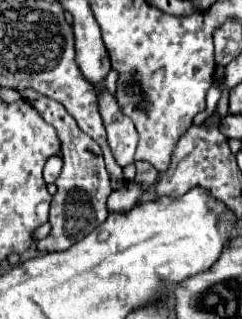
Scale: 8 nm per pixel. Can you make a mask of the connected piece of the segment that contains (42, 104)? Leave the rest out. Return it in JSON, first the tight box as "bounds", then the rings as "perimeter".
{"bounds":[20,91,112,253],"perimeter":[[[20,91],[20,93],[26,97],[26,101],[32,107],[36,107],[40,111],[40,115],[46,119],[46,123],[50,123],[56,129],[56,133],[62,141],[60,155],[64,159],[64,169],[62,169],[60,177],[56,179],[58,191],[54,193],[52,205],[50,205],[52,233],[46,239],[38,241],[38,249],[42,253],[62,251],[62,249],[68,249],[70,245],[74,245],[76,241],[80,241],[82,237],[86,237],[90,231],[94,231],[94,227],[98,227],[106,219],[106,215],[108,215],[106,199],[112,193],[110,175],[106,171],[98,143],[94,139],[90,139],[76,125],[76,121],[68,115],[68,111],[58,101],[46,99],[44,95],[38,95],[34,91]]]}

